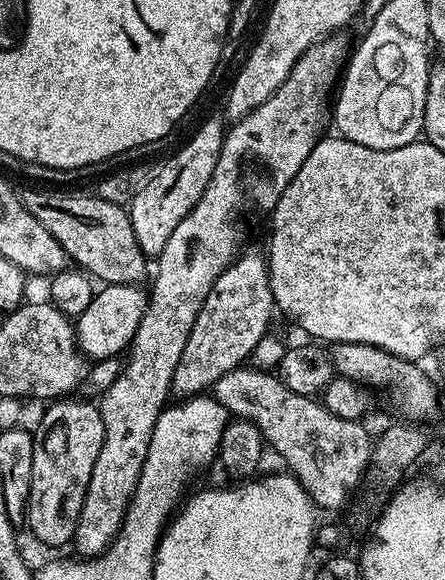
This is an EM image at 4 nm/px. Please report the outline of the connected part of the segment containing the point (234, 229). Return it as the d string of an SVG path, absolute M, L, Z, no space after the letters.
M337 32L332 36L316 42L291 68L287 80L263 104L259 104L247 116L236 119L226 129L223 148L219 152L219 160L215 164L215 172L211 172L211 180L203 192L201 199L179 220L175 232L163 244L163 252L156 255L157 275L153 278L153 290L148 291L149 304L143 320L133 337L133 345L127 351L127 361L123 372L107 388L107 392L99 399L103 416L103 448L99 448L99 456L95 460L95 472L91 472L91 484L87 490L84 506L81 509L79 524L73 533L72 549L82 559L97 558L109 549L109 545L121 533L121 525L125 519L127 508L135 496L135 488L139 484L139 476L143 472L143 460L147 460L147 448L151 444L151 432L159 420L161 411L166 409L173 389L175 368L179 364L179 356L183 356L183 348L187 348L187 336L191 336L191 328L203 308L203 300L211 292L215 280L230 262L238 257L237 245L241 242L241 221L245 214L261 214L271 212L279 200L279 196L291 184L291 180L303 168L303 160L311 156L311 148L321 141L326 133L327 114L321 111L325 97L330 97L339 71L351 50L351 42L344 38L344 33Z

